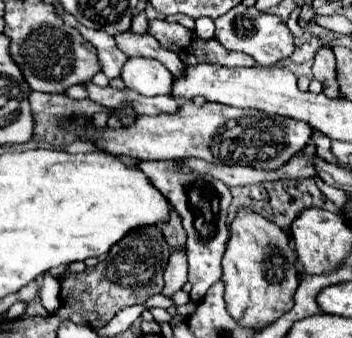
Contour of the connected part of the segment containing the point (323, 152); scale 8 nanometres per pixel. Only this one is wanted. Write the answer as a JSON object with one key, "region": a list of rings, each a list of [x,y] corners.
{"region":[[[312,131],[312,141],[314,141],[314,145],[316,145],[316,155],[318,155],[320,159],[330,161],[330,163],[336,163],[334,155],[332,155],[332,151],[330,151],[330,139],[326,139],[322,133]]]}

